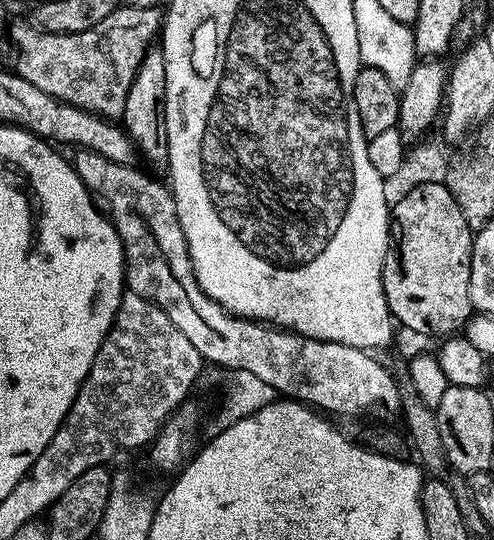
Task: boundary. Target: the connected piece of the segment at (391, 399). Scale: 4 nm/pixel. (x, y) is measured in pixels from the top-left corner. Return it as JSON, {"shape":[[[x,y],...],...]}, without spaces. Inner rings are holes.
{"shape":[[[77,148],[75,154],[76,173],[102,206],[103,212],[120,236],[124,248],[124,280],[127,288],[166,311],[166,315],[170,315],[170,323],[174,323],[174,327],[178,327],[178,331],[182,331],[182,335],[186,335],[186,339],[194,343],[205,362],[213,361],[224,369],[258,375],[258,379],[262,379],[262,383],[270,383],[277,394],[284,396],[285,393],[292,397],[288,399],[307,403],[328,415],[364,413],[375,405],[393,411],[399,410],[400,387],[397,378],[392,378],[387,367],[376,358],[379,356],[373,355],[369,350],[307,337],[271,323],[253,321],[250,317],[238,317],[229,313],[213,297],[208,297],[194,275],[194,267],[188,257],[186,235],[182,231],[182,223],[178,223],[178,211],[171,188],[165,182],[163,185],[162,182],[147,177],[136,165],[110,163],[110,159],[102,159],[102,155],[89,149]]]}

